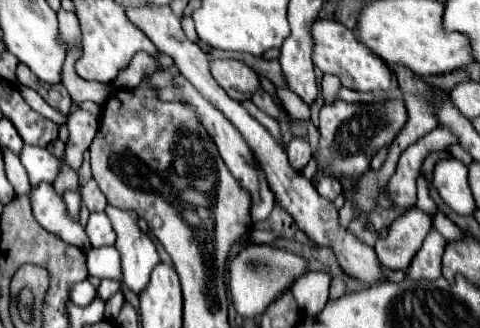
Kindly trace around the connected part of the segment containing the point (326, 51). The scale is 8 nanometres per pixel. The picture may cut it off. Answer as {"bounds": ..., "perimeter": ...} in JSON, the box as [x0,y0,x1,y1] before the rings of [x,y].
{"bounds":[313,19,397,91],"perimeter":[[[319,19],[313,23],[313,37],[315,37],[313,63],[323,73],[337,75],[345,87],[357,91],[377,91],[377,89],[389,91],[397,87],[391,67],[381,57],[377,57],[367,45],[363,45],[357,39],[357,35],[351,29],[347,29],[343,23],[333,19]]]}

